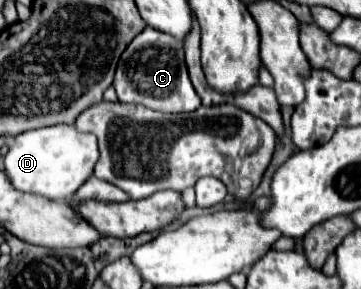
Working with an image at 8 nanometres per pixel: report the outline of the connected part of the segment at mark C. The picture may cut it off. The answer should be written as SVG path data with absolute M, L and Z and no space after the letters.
M145 28L133 38L133 42L123 52L113 88L117 90L119 102L143 104L159 112L193 112L201 106L201 100L189 80L187 66L183 60L183 42L155 28Z

